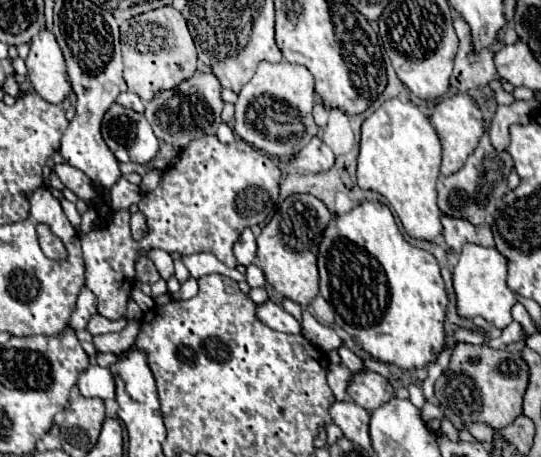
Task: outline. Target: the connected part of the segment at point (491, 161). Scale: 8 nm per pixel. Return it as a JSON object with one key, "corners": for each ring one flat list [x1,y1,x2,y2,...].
{"corners":[[485,132,479,146,467,158,467,162,463,164,461,170,457,170,455,174,437,178,437,192,439,192,437,204,439,204,441,212,469,220,473,226,487,222,489,216,497,210,499,200,507,192,507,176,511,174,511,168,513,168,511,156,507,152,495,150,489,142,487,132]]}

